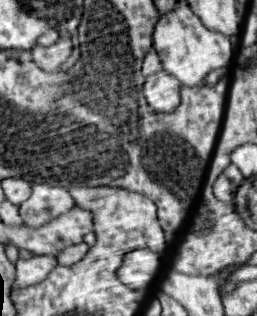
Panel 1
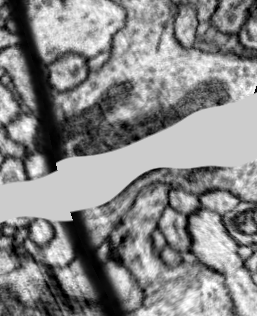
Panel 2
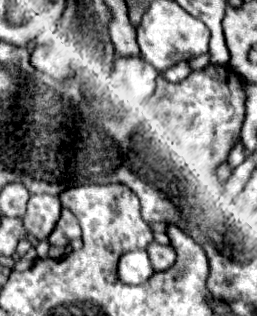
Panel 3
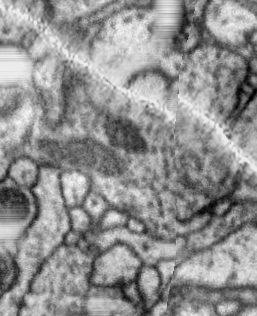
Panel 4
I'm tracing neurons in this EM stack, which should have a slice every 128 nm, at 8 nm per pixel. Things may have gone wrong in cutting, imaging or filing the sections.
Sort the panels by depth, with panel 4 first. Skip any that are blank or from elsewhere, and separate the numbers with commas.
4, 2, 1, 3

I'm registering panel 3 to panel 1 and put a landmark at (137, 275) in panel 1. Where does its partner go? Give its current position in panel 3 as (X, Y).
(125, 274)

